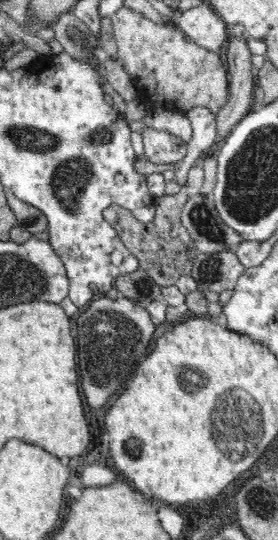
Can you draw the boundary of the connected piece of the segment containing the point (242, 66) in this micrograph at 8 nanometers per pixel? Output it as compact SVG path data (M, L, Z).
M228 31L228 68L229 88L227 103L216 116L218 125L217 140L224 144L232 134L233 126L240 122L249 112L253 102L253 88L256 75L251 64L251 53L244 38L236 38Z

